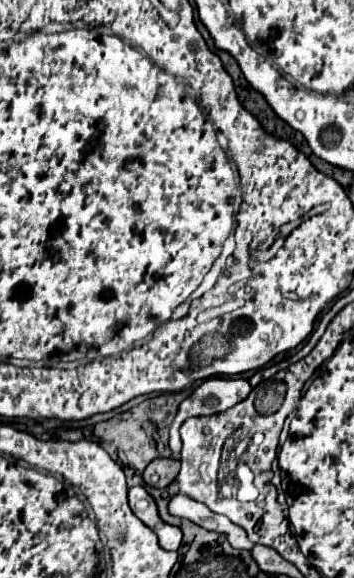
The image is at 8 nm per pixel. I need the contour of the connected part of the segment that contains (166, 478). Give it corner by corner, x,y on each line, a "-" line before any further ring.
153,459
147,469
143,471
143,479
147,485
165,489
169,483
175,481
179,473
179,461
177,459

